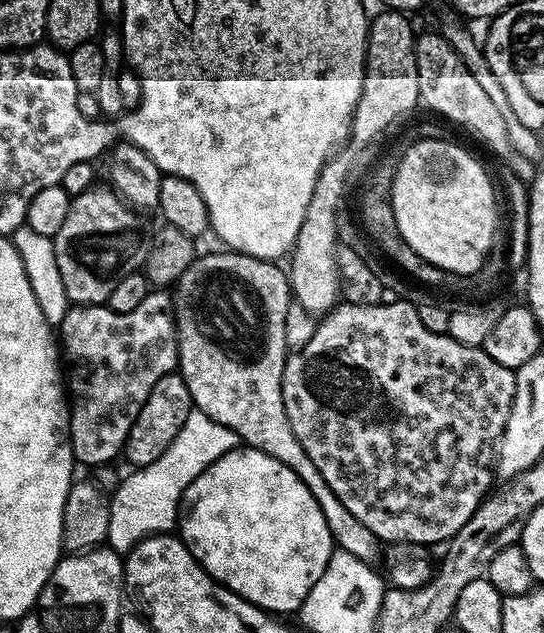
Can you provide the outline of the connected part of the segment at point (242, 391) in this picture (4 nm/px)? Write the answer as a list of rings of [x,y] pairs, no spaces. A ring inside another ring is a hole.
[[[221,252],[225,253],[194,256],[191,267],[183,271],[171,293],[173,322],[177,324],[177,369],[187,383],[187,391],[191,391],[193,404],[215,423],[223,423],[223,427],[230,429],[248,448],[263,451],[291,467],[291,471],[307,483],[311,495],[315,495],[319,511],[323,511],[323,519],[327,519],[334,546],[342,553],[355,555],[355,559],[360,561],[376,562],[376,557],[377,560],[379,557],[377,536],[363,527],[363,523],[359,523],[343,503],[339,503],[327,479],[319,475],[319,467],[307,459],[307,451],[303,451],[299,439],[295,439],[295,431],[291,431],[291,423],[283,407],[281,384],[287,356],[284,323],[291,302],[289,274],[282,266],[280,269],[277,261],[264,261],[246,253]]]

